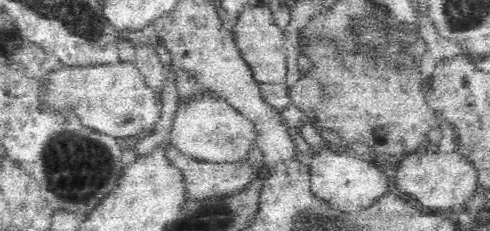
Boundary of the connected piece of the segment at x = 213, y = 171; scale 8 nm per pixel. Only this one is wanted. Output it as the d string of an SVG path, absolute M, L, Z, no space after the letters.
M169 143L167 144L167 155L183 170L189 200L228 199L241 193L251 181L256 179L255 169L247 157L230 162L208 162L185 155Z

